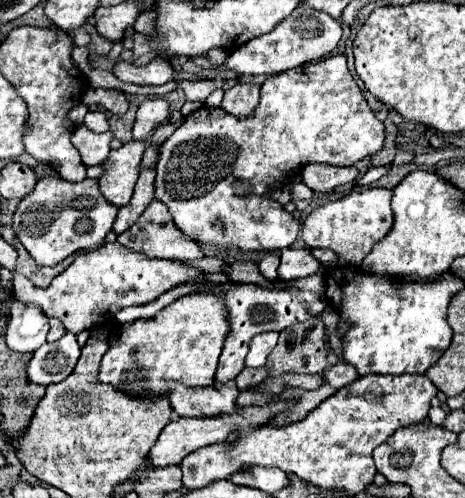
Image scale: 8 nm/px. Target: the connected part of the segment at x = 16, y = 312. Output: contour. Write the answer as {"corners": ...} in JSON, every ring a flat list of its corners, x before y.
{"corners":[[14,300,10,310,10,322,6,330,6,344,16,352,34,352,46,342,48,318,44,312,30,304,24,306]]}

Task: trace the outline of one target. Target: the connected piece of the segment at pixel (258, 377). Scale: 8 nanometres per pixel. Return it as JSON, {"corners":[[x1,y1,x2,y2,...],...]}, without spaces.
{"corners":[[264,366,262,368,244,368,242,374,236,378,236,384,238,384,238,390,250,390,250,388,256,388,258,384,262,384,264,378,268,378]]}

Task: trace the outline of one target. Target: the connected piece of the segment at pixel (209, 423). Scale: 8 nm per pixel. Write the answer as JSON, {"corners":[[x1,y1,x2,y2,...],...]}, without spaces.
{"corners":[[278,402,272,406,264,406,264,408,244,408,244,410,236,410,234,414,222,414,222,416,214,416,214,418,178,418,174,422,170,422,158,436,154,448,148,452,148,464,152,464,152,468,180,464,182,458,186,458,190,452,194,452,202,446,224,442,232,432,248,432,248,430,264,424,266,420,270,420,274,414,282,412,290,404,292,402]]}

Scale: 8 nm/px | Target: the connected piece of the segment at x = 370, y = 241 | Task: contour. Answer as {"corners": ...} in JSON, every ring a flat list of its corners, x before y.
{"corners":[[366,188,352,192,350,196,318,206,308,214,302,228,302,238,308,248,330,248,338,254,340,264,360,264,372,246,388,234,392,228,392,208,390,208,392,190,386,188]]}

